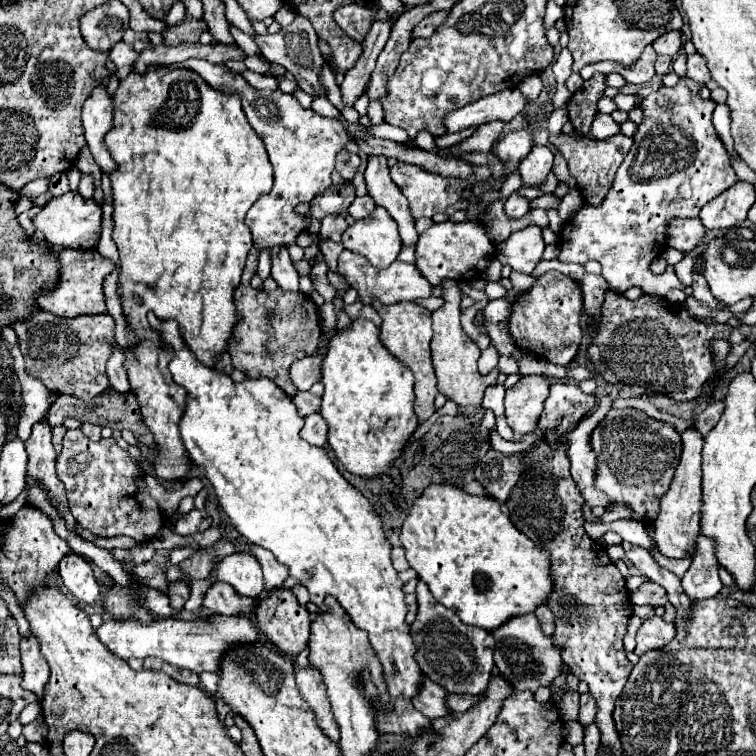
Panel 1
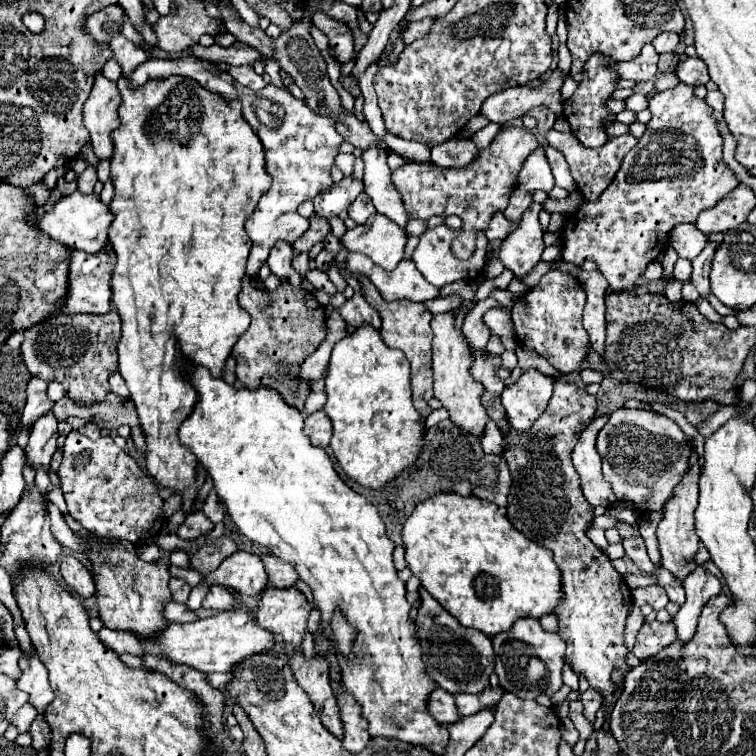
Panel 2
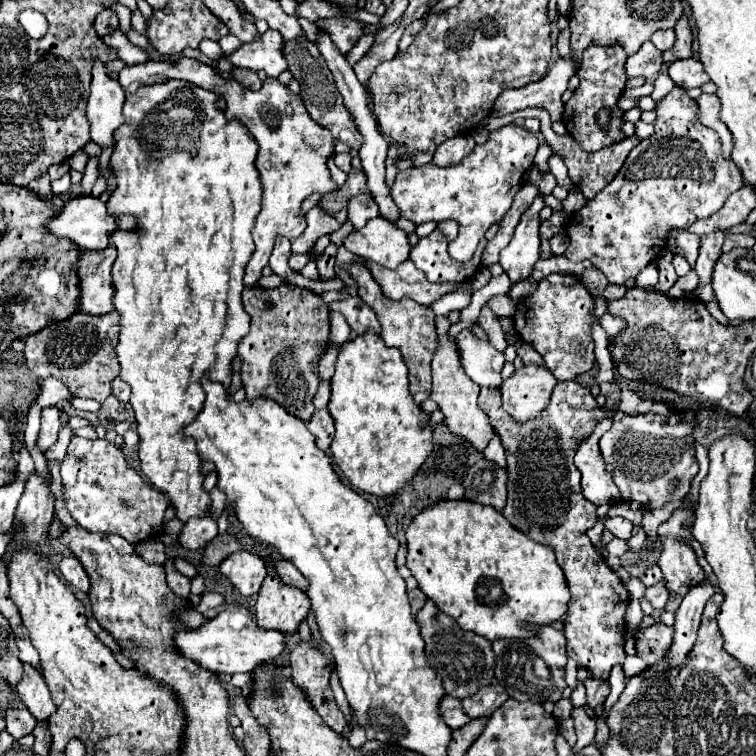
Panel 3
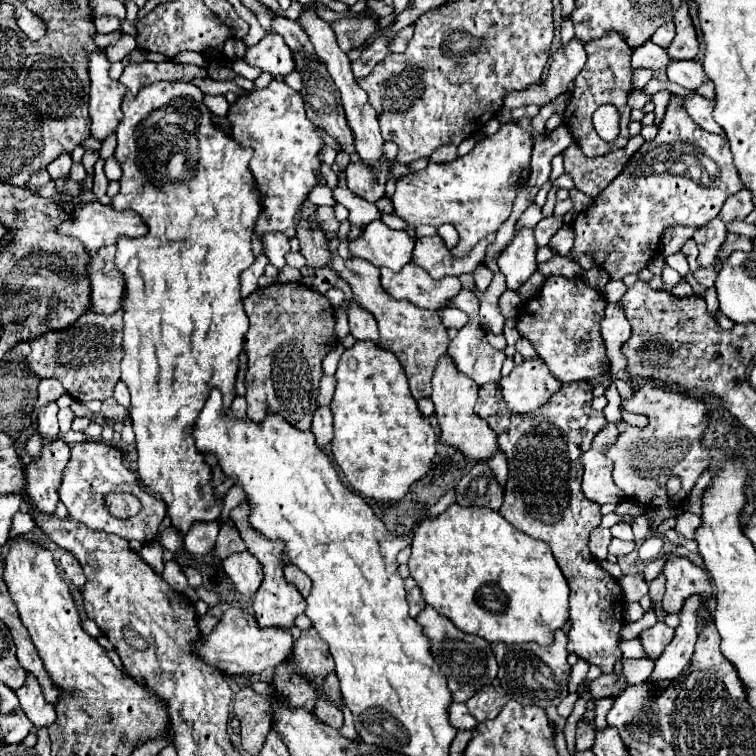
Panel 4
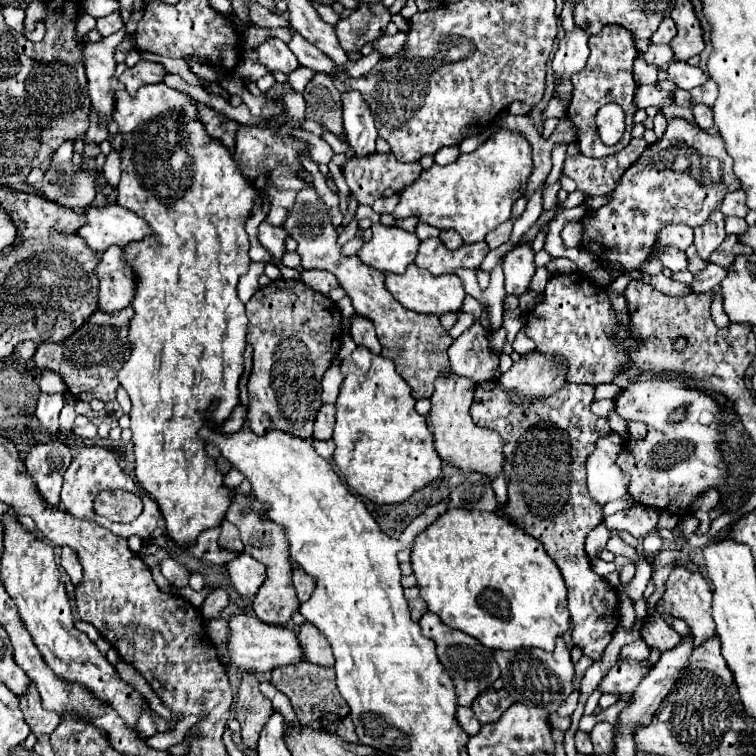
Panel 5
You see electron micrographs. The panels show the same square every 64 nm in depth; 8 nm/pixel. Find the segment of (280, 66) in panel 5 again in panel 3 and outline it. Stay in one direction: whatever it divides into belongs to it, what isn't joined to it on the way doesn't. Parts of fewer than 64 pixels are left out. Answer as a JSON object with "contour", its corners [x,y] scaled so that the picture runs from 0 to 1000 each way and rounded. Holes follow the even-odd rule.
{"contour":[[[354,37],[347,45],[344,56],[320,58],[317,63],[312,63],[299,77],[310,87],[349,93],[357,103],[368,103],[370,95],[378,93],[378,79],[373,74],[373,58],[376,58],[376,50],[370,48],[370,42]]]}

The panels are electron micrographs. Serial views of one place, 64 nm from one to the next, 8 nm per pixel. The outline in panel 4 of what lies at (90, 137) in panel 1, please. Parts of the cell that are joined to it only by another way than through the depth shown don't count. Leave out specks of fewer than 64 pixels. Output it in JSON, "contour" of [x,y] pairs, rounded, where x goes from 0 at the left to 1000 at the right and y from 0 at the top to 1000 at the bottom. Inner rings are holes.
{"contour":[[[119,71],[119,159],[122,180],[138,188],[159,164],[161,130],[167,116],[143,101],[146,82],[138,71]]]}

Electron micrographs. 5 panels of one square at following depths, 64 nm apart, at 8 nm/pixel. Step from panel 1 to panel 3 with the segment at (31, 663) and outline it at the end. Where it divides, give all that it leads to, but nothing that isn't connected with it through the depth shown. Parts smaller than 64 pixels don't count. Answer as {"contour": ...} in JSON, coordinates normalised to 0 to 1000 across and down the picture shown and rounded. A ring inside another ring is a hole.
{"contour":[[[32,878],[32,894],[21,907],[21,915],[26,918],[29,929],[45,944],[48,952],[63,952],[63,947],[74,939],[53,881]]]}

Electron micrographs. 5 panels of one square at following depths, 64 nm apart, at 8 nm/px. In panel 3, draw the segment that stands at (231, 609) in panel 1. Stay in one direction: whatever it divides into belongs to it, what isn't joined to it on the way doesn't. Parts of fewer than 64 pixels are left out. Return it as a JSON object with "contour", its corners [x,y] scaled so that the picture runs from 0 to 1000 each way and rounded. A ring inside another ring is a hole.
{"contour":[[[272,783],[267,796],[262,799],[262,810],[272,810],[278,804],[288,804],[296,799],[296,788],[291,783]]]}

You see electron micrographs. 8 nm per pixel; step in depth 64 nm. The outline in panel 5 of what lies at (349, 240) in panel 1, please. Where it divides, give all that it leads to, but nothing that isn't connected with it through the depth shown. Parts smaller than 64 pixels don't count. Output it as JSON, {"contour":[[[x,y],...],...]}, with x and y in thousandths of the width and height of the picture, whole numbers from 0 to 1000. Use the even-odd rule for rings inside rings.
{"contour":[[[492,296],[492,315],[479,323],[474,339],[481,349],[503,357],[532,362],[540,349],[548,347],[553,331],[553,312],[526,299]]]}

